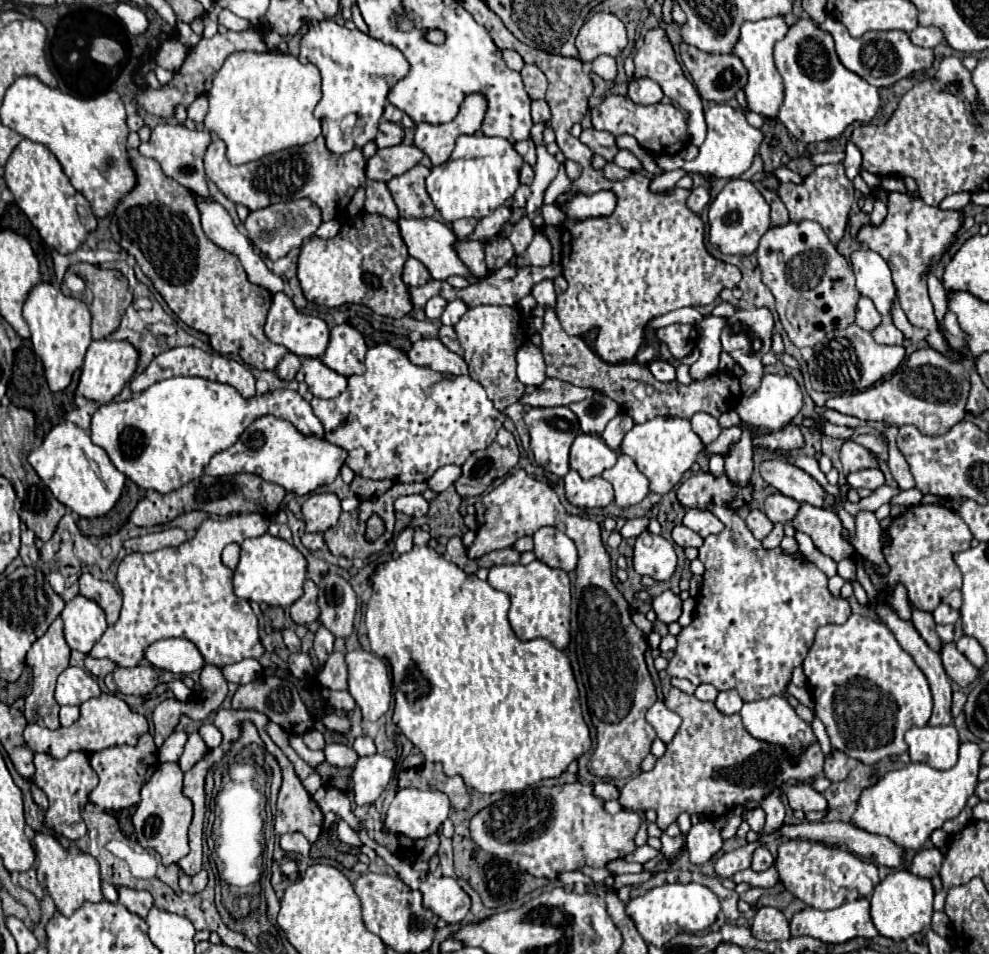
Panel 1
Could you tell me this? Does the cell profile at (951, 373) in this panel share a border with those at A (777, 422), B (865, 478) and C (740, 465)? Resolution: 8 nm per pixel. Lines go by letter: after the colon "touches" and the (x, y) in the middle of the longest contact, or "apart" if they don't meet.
A: apart
B: apart
C: apart

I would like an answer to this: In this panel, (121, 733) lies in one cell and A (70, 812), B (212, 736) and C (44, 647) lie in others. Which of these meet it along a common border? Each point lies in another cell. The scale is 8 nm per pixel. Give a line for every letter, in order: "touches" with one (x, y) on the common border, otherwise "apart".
A: touches (62, 757)
B: apart
C: touches (44, 726)

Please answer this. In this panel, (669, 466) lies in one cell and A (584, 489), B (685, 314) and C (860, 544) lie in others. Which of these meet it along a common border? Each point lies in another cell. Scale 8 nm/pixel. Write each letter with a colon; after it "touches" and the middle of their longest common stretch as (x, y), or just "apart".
A: apart
B: apart
C: apart

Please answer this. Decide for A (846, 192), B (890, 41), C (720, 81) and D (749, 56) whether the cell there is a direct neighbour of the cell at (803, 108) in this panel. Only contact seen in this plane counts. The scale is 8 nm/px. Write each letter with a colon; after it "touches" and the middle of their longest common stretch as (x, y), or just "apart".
A: apart
B: touches (843, 63)
C: apart
D: touches (779, 72)

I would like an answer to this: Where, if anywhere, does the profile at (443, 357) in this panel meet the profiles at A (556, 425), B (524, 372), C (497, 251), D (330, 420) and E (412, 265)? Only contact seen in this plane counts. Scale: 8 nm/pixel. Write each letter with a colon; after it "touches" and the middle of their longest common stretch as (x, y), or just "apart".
A: apart
B: apart
C: apart
D: touches (456, 375)
E: apart

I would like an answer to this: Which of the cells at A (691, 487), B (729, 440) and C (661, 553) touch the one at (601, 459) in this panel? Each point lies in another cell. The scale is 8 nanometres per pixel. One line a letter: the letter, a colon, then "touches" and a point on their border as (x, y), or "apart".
A: apart
B: apart
C: apart

